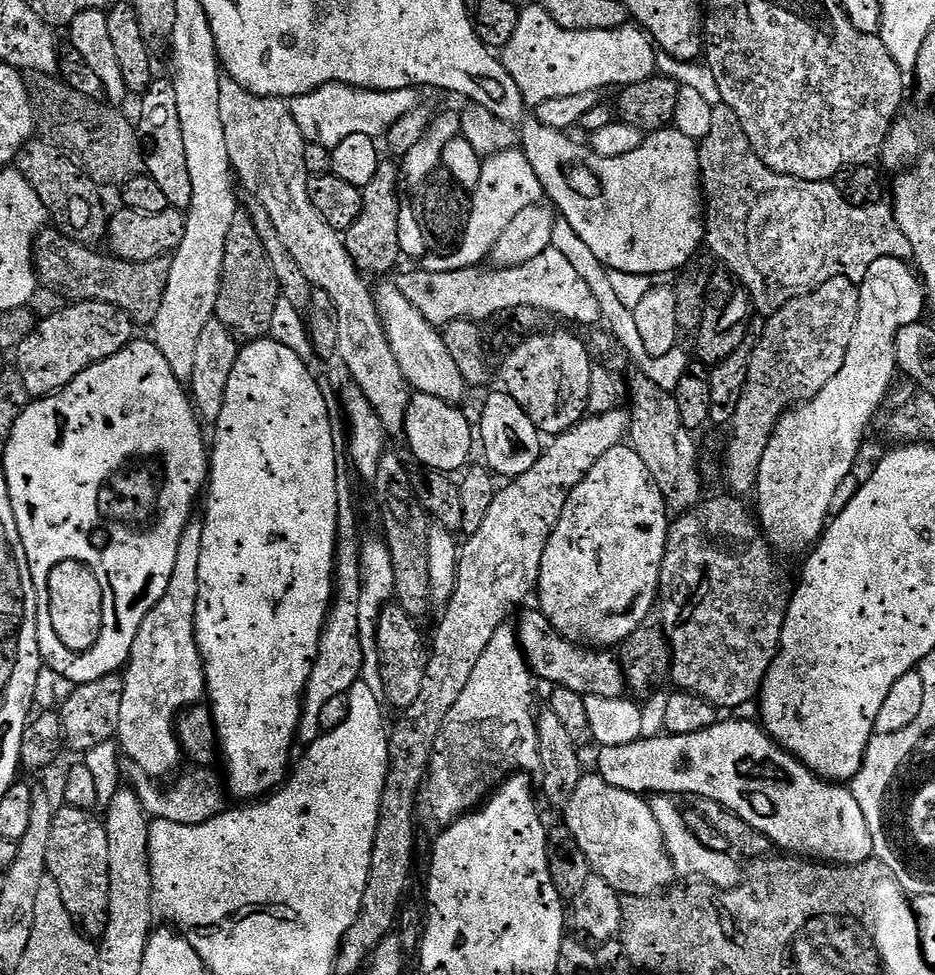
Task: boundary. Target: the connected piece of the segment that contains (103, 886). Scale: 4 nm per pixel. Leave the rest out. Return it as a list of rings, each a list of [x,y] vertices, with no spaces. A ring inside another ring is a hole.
[[[57,807],[50,829],[50,844],[46,849],[47,875],[58,882],[62,902],[72,919],[82,929],[85,936],[99,938],[104,935],[110,914],[110,842],[103,819],[95,811],[87,808]]]

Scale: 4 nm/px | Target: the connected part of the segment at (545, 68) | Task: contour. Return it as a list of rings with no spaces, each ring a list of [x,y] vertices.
[[[532,2],[528,9],[521,11],[518,30],[502,50],[502,59],[510,78],[518,82],[525,105],[537,106],[554,98],[600,92],[604,88],[619,89],[649,80],[657,75],[656,53],[648,33],[639,27],[589,32],[566,30],[539,3]]]

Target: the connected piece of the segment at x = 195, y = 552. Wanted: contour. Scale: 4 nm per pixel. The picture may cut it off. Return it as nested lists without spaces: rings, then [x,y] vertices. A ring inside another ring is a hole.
[[[200,518],[189,520],[182,534],[182,542],[178,544],[178,559],[174,562],[174,574],[170,574],[170,586],[166,586],[166,594],[158,598],[158,606],[142,618],[142,626],[138,626],[138,634],[134,638],[134,646],[128,655],[128,663],[122,672],[124,689],[122,711],[118,713],[119,751],[136,763],[139,771],[147,776],[161,778],[168,776],[179,764],[182,764],[180,743],[176,740],[176,721],[181,712],[199,704],[205,699],[204,659],[200,657],[200,647],[196,641],[196,607],[198,606],[198,562],[202,558],[202,534],[204,521]]]

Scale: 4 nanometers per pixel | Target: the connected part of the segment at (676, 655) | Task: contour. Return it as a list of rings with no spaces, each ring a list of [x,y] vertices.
[[[735,495],[720,496],[717,500],[705,499],[697,508],[691,508],[688,512],[677,515],[671,521],[666,542],[666,554],[662,558],[662,570],[660,571],[660,591],[658,593],[658,620],[664,625],[664,633],[668,639],[668,645],[672,648],[672,675],[671,683],[679,691],[689,692],[709,700],[717,710],[724,708],[740,708],[757,699],[760,694],[760,686],[763,684],[770,666],[774,662],[776,652],[780,648],[780,639],[784,629],[784,619],[788,616],[788,602],[790,588],[784,584],[776,584],[780,576],[776,573],[776,560],[773,549],[770,547],[757,517],[743,504],[743,499]]]

